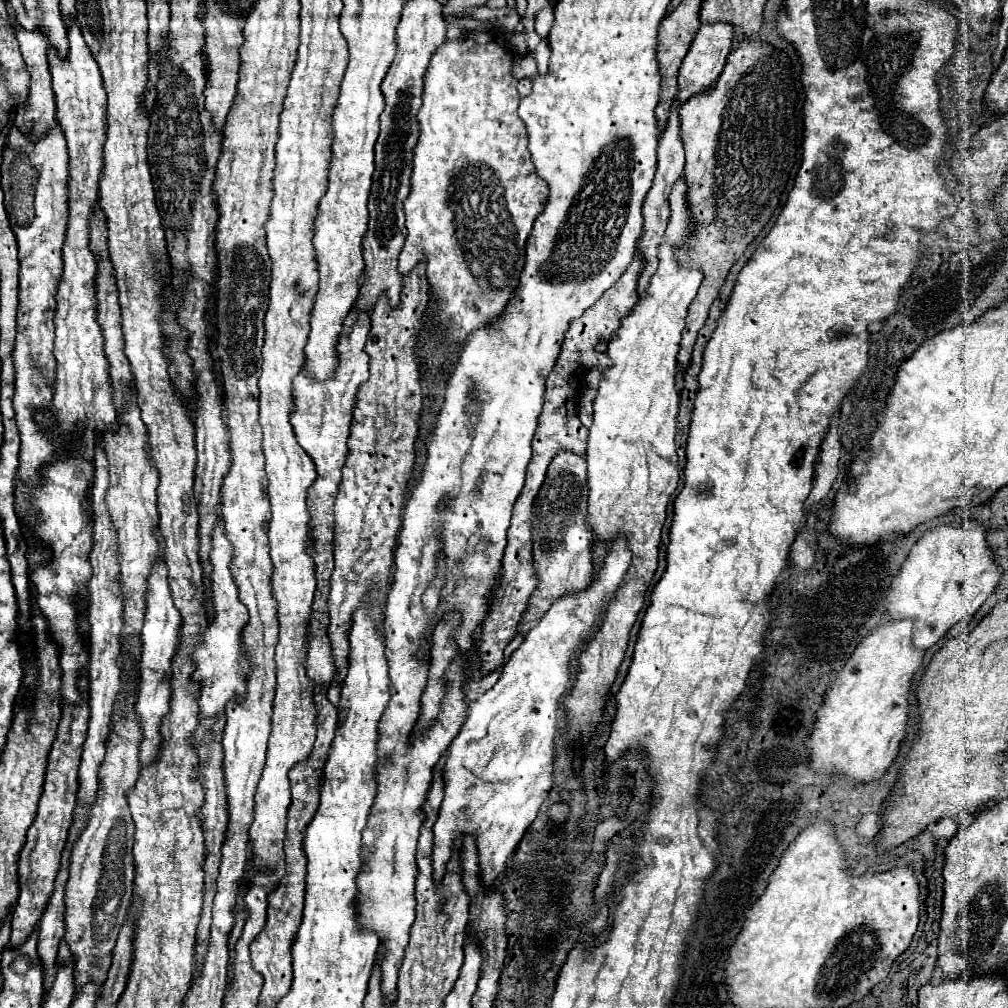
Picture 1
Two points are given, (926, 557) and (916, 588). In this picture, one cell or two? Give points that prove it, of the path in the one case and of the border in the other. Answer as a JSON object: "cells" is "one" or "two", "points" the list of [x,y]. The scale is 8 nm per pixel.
{"cells":"one","points":[[923,587]]}

